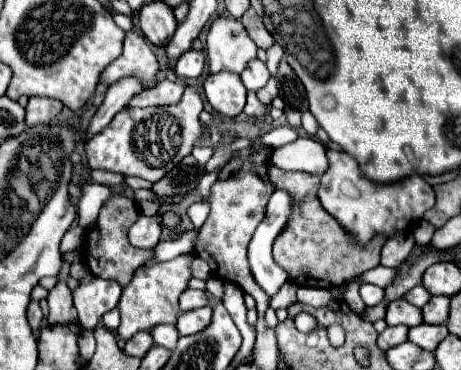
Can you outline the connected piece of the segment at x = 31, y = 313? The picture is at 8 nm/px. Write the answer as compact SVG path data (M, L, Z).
M30 301L30 305L28 305L28 323L32 325L34 331L40 329L40 321L42 321L42 309L40 309L38 301Z

